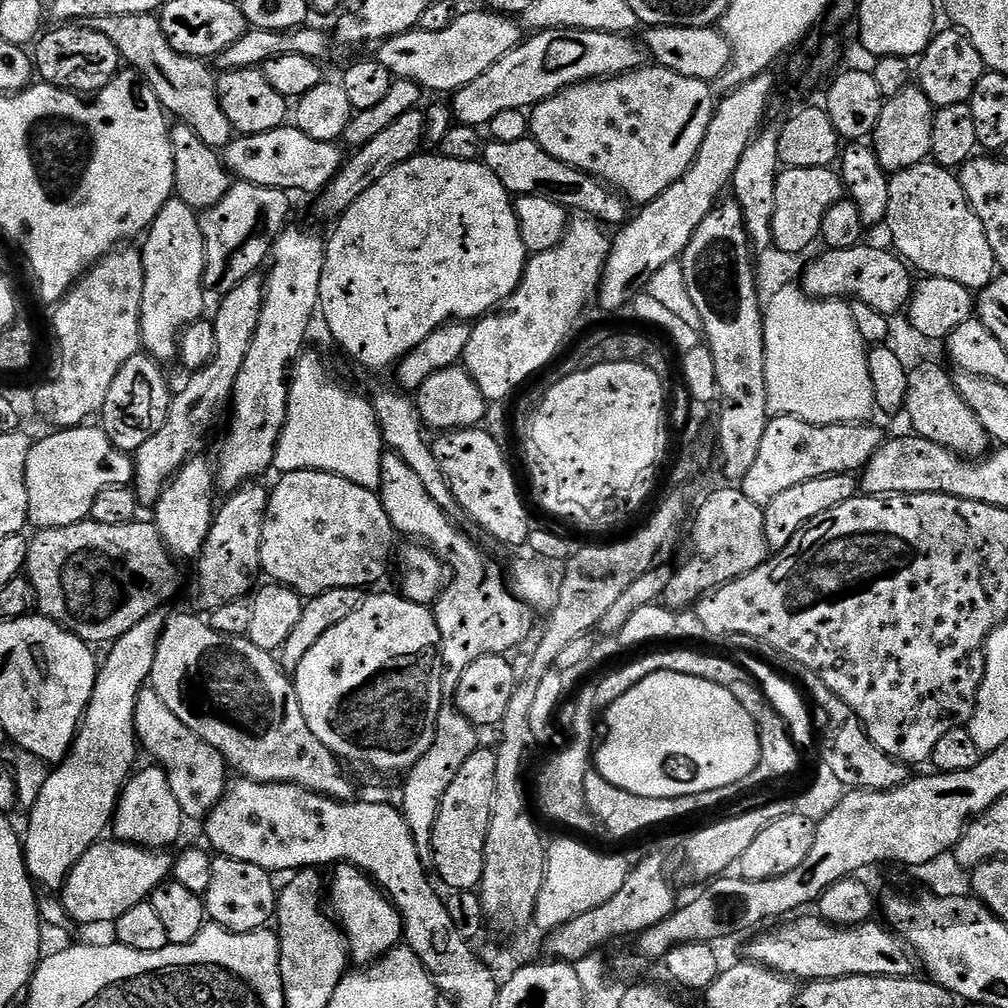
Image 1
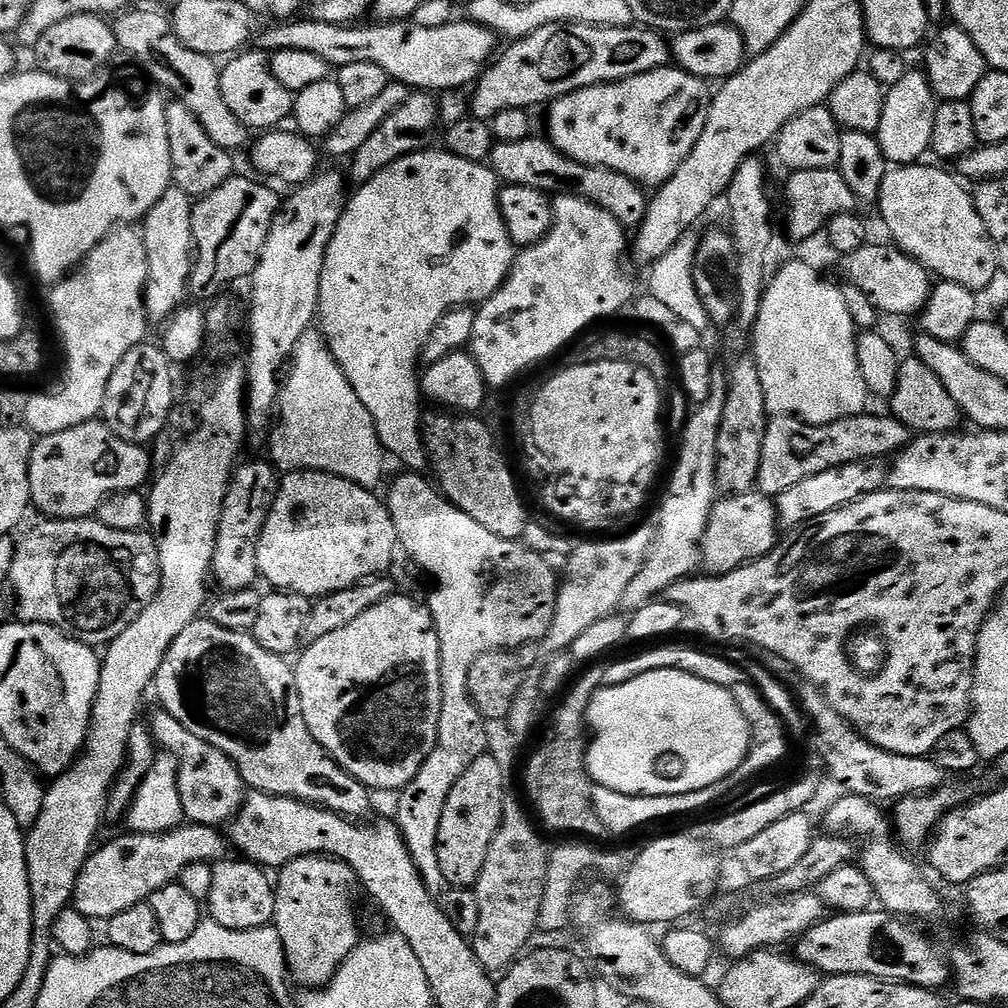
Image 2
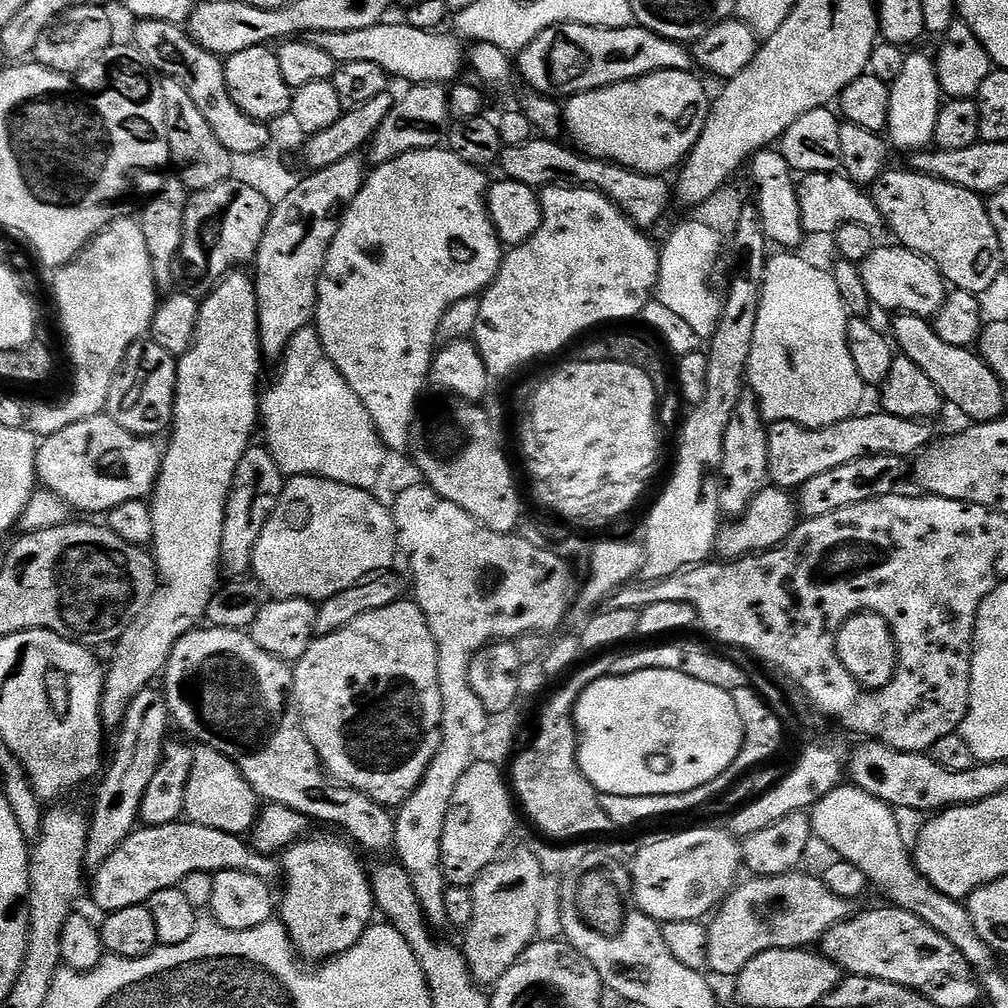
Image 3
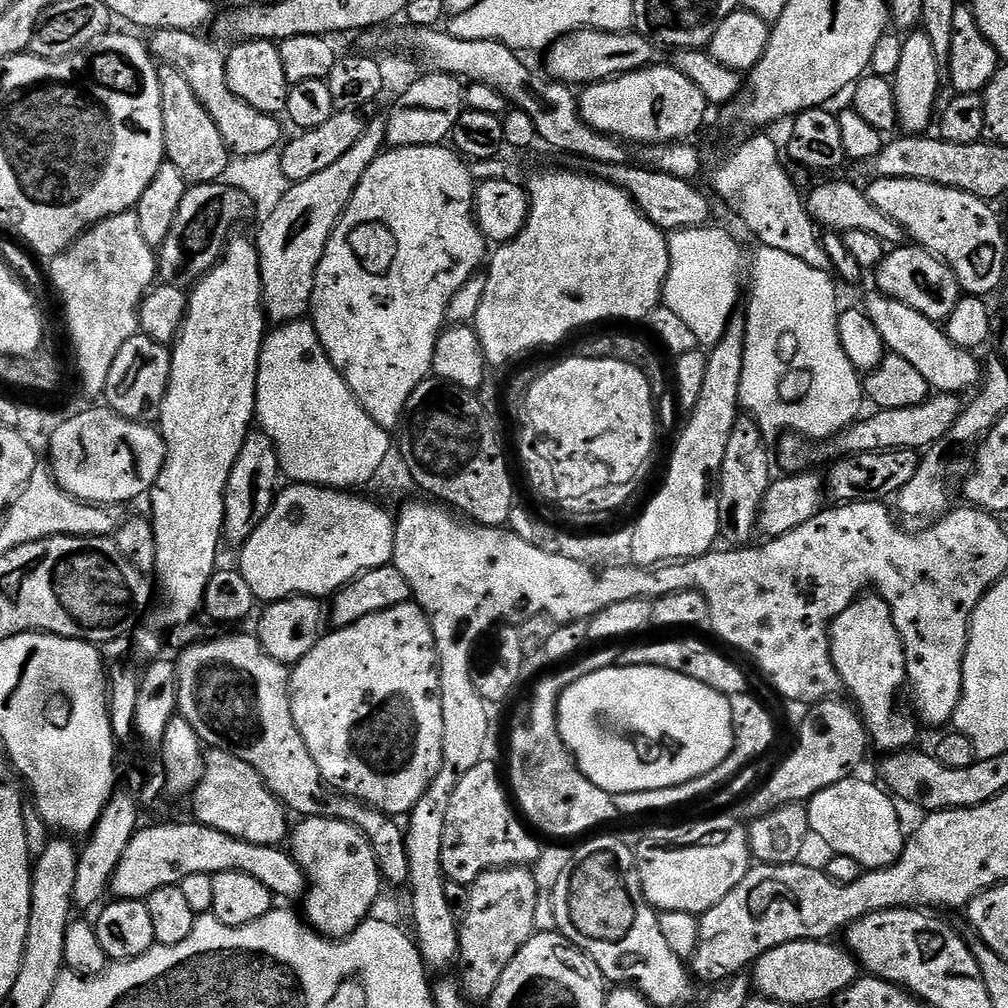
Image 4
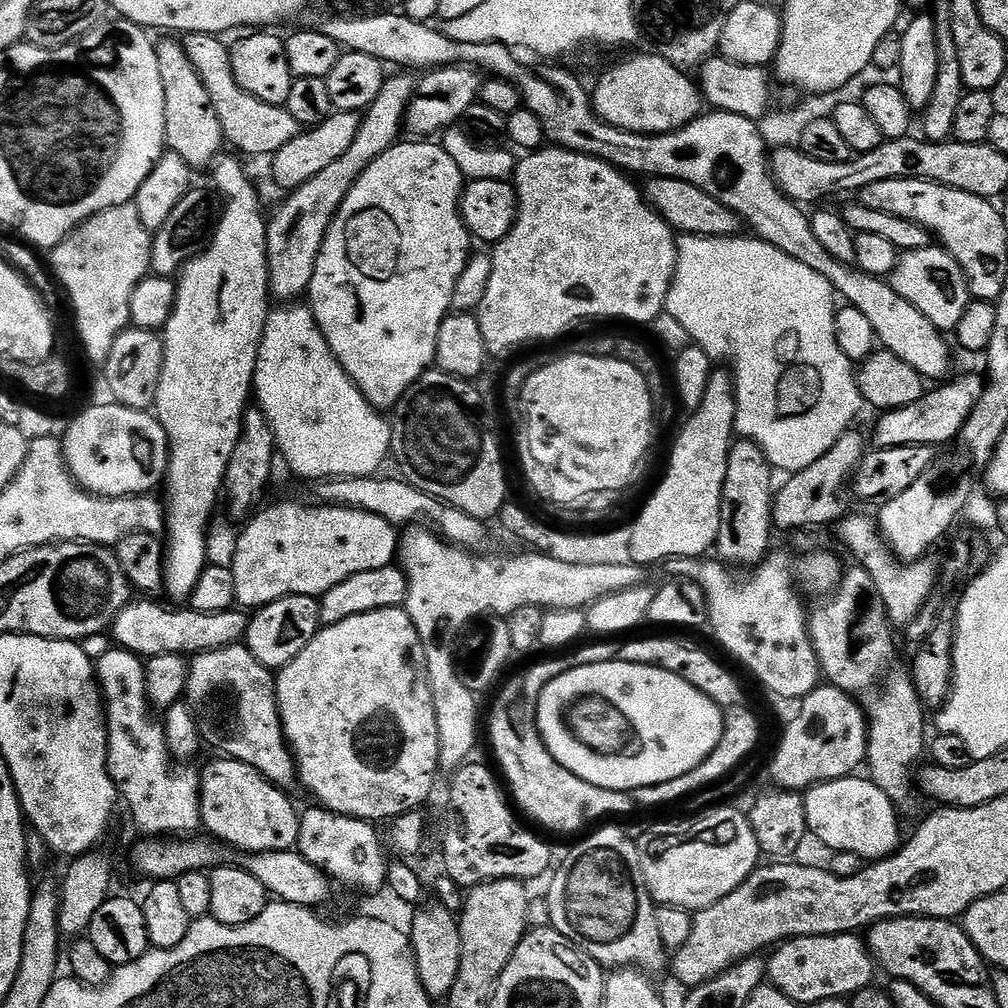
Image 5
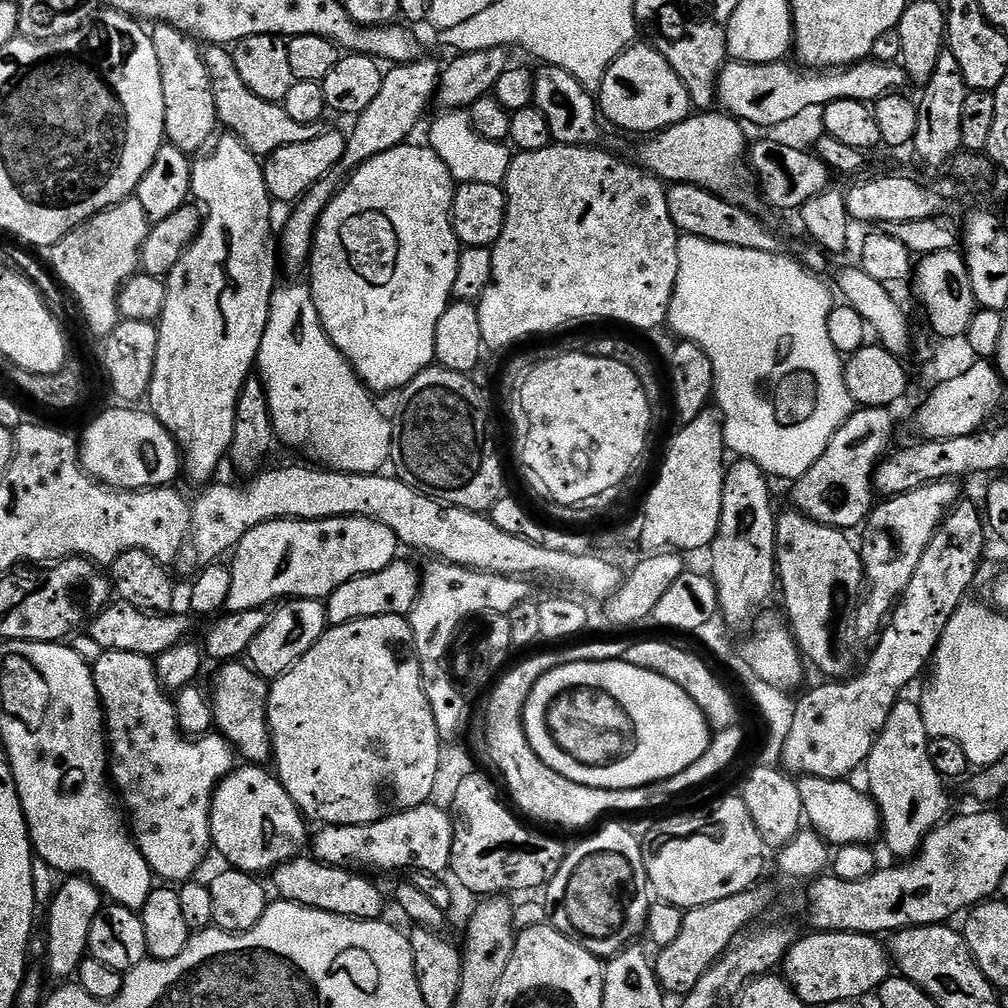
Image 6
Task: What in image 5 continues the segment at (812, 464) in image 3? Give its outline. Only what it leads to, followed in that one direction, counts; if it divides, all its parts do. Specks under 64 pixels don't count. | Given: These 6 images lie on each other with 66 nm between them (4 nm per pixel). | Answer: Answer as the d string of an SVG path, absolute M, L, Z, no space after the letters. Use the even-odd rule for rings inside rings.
M960 376L957 380L949 379L941 383L933 390L925 391L918 402L910 402L910 406L901 408L889 408L884 416L876 424L876 433L870 436L877 449L892 447L937 446L936 444L951 445L956 435L962 430L966 418L970 416L970 410L978 404L978 398L984 389L983 379L976 376ZM949 383L949 384L948 384ZM941 387L941 388L940 388Z

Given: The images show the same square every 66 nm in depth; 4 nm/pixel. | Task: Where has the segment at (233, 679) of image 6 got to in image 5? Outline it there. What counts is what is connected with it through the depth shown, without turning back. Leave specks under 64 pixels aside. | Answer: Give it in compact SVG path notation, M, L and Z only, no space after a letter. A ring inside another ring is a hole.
M243 643L231 644L228 648L222 650L214 650L213 652L202 652L191 657L188 664L188 690L186 693L186 703L192 707L192 712L196 715L196 725L200 731L200 739L205 745L208 744L212 748L217 748L217 753L223 754L229 760L241 760L250 766L254 766L254 770L258 770L270 783L276 785L278 788L285 790L291 789L291 784L294 785L298 780L298 773L296 771L296 758L292 755L285 739L284 727L280 721L280 711L278 710L278 702L276 701L276 676L273 669L262 666L262 662L258 662L258 658L254 658L254 654Z

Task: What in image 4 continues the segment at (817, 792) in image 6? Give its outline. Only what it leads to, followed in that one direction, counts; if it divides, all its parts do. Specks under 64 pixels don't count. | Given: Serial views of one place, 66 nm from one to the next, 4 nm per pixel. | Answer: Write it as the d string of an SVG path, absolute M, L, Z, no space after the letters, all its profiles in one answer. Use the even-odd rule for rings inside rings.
M849 778L842 782L834 782L826 790L814 794L807 801L808 817L810 818L810 832L816 836L829 849L829 853L846 858L854 858L854 862L860 864L861 869L888 868L896 862L902 854L906 839L906 828L900 825L900 812L896 809L897 801L879 783L871 784L868 780L856 780Z

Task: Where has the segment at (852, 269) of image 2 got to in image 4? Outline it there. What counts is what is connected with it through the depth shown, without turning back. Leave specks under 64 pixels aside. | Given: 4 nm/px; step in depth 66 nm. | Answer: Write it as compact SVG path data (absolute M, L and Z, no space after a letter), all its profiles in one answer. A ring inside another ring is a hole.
M919 246L893 247L875 268L874 276L875 287L884 295L918 310L918 314L937 322L946 321L950 314L954 314L954 306L958 306L962 295L958 278L954 278L950 266L946 266L937 256L931 256Z

